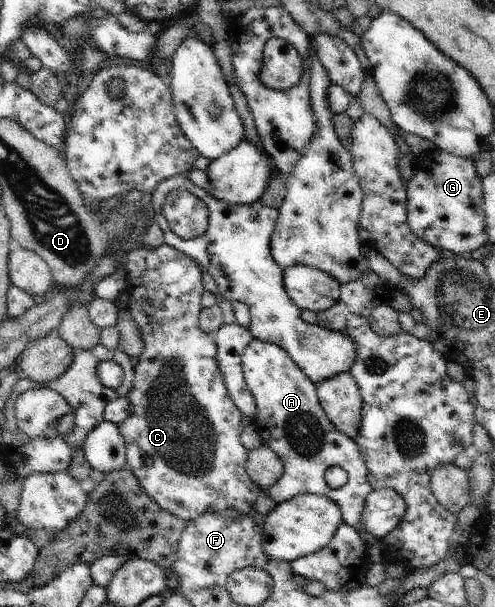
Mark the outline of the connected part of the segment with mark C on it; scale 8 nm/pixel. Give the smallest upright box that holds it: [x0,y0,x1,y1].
[118,244,263,523]

